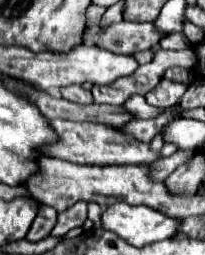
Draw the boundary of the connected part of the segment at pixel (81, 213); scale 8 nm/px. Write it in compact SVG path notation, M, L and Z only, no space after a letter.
M75 202L71 208L59 212L57 226L53 228L53 236L63 236L69 230L81 226L87 220L87 204L85 202Z

